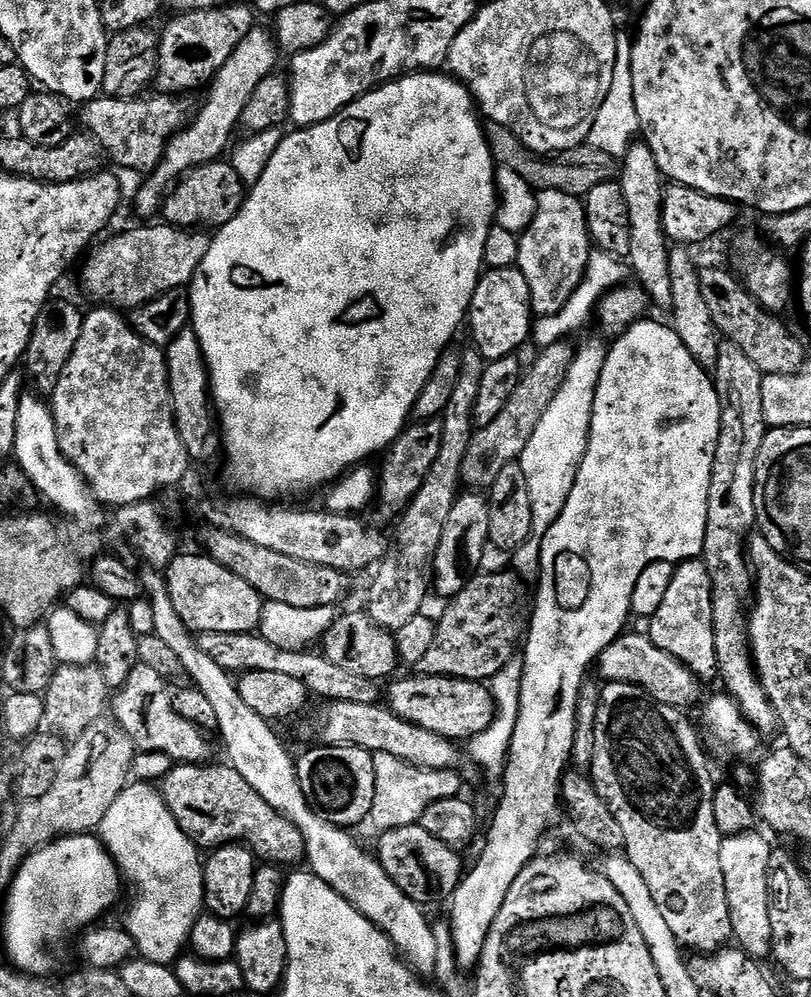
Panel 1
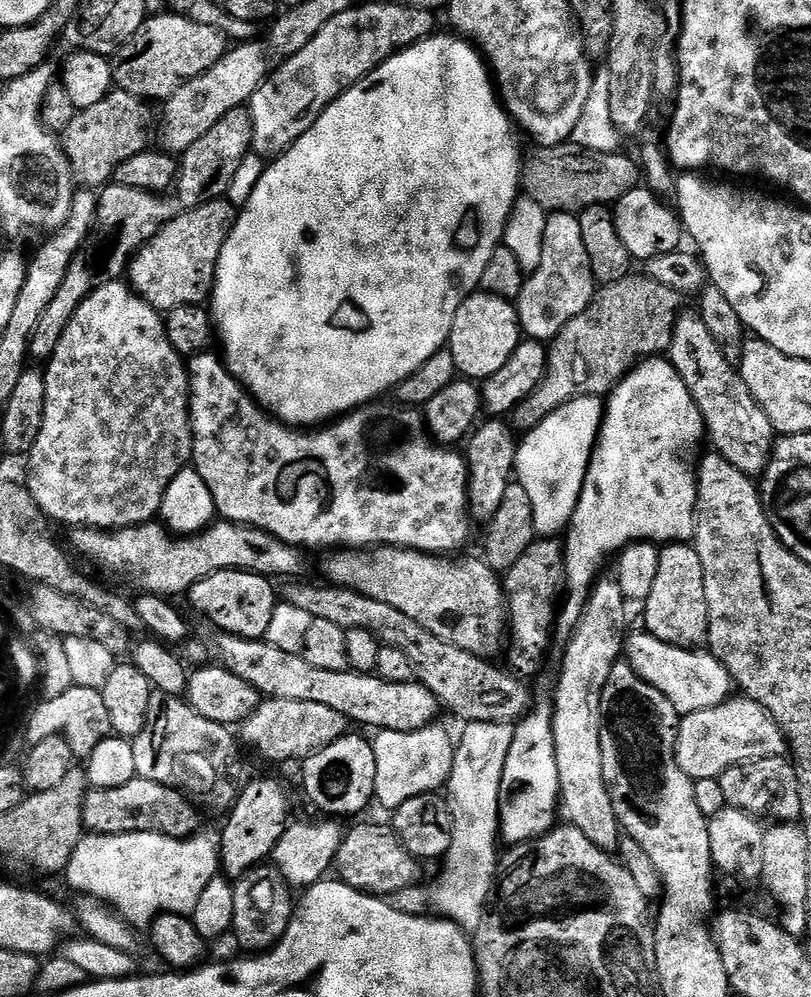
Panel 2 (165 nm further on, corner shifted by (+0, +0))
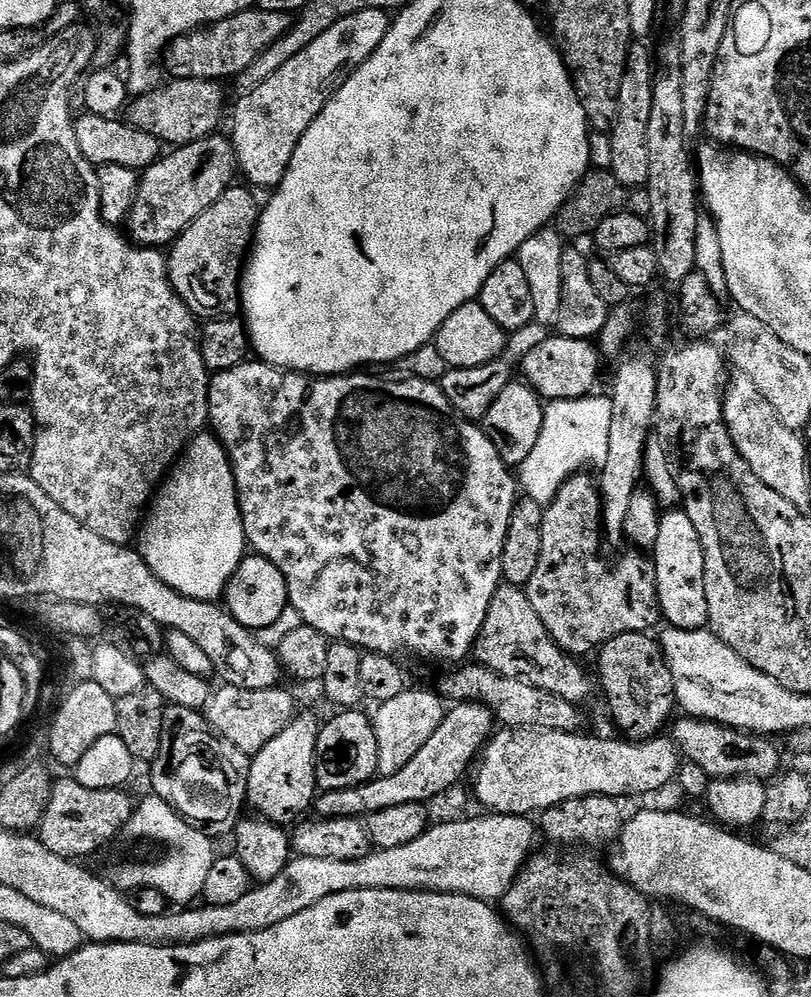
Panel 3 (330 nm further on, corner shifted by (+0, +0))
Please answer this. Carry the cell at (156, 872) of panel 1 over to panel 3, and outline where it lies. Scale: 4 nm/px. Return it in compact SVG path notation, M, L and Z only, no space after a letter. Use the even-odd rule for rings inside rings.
M148 794L141 804L139 801L133 807L126 832L136 840L153 840L156 844L165 844L168 853L161 860L122 865L116 872L115 887L121 890L153 888L163 894L165 901L172 906L188 906L201 899L202 886L218 855L218 849L212 845L212 840L204 833L207 831L203 827L185 820L162 797Z

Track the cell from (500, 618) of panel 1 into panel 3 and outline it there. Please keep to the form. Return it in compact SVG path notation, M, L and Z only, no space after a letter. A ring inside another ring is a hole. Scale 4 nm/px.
M577 474L571 476L570 479L562 482L562 486L552 499L551 504L544 508L544 517L542 518L542 550L538 558L538 566L534 570L534 574L530 577L530 582L526 585L528 593L528 601L530 606L534 606L534 614L538 614L538 618L542 620L542 626L548 631L550 639L559 646L559 648L568 653L570 656L584 658L587 652L595 653L606 642L610 642L610 638L618 638L618 634L630 634L631 632L647 632L653 631L652 627L657 623L661 623L660 603L658 602L658 582L656 581L656 568L652 565L651 559L643 551L628 550L625 556L620 556L616 560L616 565L611 568L606 561L600 557L600 540L602 544L602 509L600 506L600 489L597 481L588 477L588 474Z

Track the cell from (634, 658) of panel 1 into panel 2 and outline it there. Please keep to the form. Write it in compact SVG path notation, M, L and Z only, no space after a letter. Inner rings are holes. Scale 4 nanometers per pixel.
M646 630L639 631L627 637L626 662L656 690L662 690L662 694L674 702L681 717L698 710L708 710L710 706L718 706L733 695L732 675L711 651L679 648L670 642L662 642L662 638L654 638L654 634Z

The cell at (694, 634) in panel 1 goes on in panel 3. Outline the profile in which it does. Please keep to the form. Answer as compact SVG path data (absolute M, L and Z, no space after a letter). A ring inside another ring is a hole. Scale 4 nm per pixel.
M668 510L661 515L658 542L654 542L650 549L650 559L656 568L658 602L663 623L678 630L707 629L710 606L706 606L706 558L702 554L702 542L698 542L698 530L694 530L694 522L690 522L683 510Z

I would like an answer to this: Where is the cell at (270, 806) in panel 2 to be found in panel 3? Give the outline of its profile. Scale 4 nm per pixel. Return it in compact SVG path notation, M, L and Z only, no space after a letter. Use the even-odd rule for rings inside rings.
M301 711L293 716L292 721L280 734L270 738L262 750L258 750L256 755L251 757L248 765L248 798L247 807L261 820L269 820L272 824L281 826L292 826L305 815L304 812L313 807L318 795L318 785L316 782L316 747L318 746L318 734L320 733L321 721L316 721L316 716L312 712Z

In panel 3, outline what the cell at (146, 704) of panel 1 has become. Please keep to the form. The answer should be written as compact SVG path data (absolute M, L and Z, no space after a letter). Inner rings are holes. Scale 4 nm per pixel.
M168 704L162 718L162 734L158 742L158 754L150 761L152 768L151 791L162 797L185 820L200 826L228 824L241 819L248 798L248 765L250 757L238 746L217 736L208 727L207 720L195 708Z

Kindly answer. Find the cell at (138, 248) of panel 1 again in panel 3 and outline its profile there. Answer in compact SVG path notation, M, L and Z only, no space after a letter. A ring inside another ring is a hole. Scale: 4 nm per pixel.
M233 186L190 226L172 241L166 252L168 281L176 297L196 318L219 318L235 313L238 308L238 283L242 263L256 234L261 205L247 192L247 187Z

